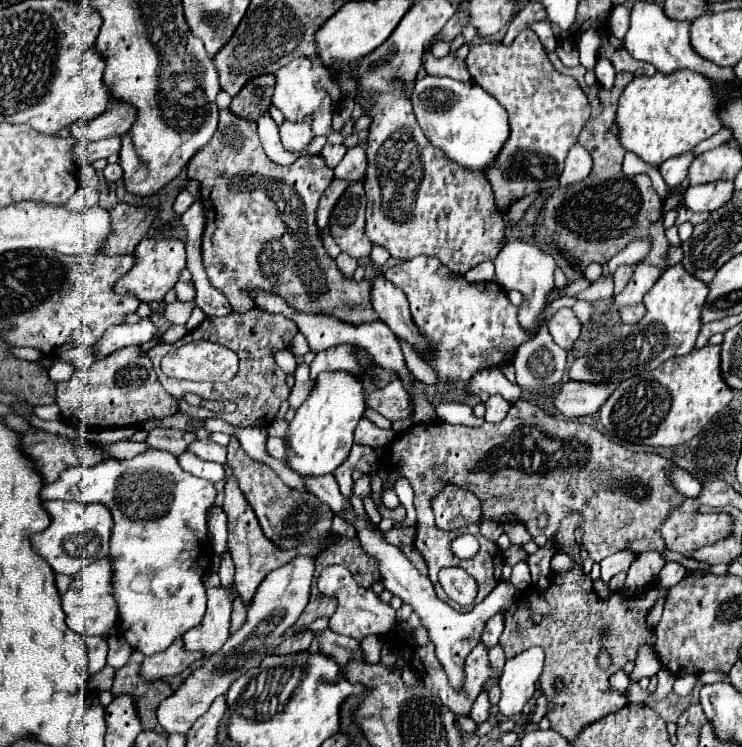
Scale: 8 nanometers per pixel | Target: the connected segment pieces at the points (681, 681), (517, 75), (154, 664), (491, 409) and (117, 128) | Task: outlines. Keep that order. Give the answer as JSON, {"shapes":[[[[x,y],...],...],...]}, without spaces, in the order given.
{"shapes":[[[[694,674],[679,676],[674,682],[672,691],[678,696],[686,696],[692,692],[698,682],[698,676]]],[[[523,30],[509,46],[501,42],[471,44],[465,62],[471,78],[493,94],[509,112],[511,136],[497,162],[487,170],[495,192],[495,204],[501,212],[507,212],[509,198],[517,200],[535,190],[557,186],[565,166],[565,154],[585,128],[591,106],[577,80],[553,68],[545,46],[533,30]]],[[[177,638],[177,642],[173,642],[173,646],[169,646],[169,650],[143,660],[141,676],[147,680],[177,676],[185,668],[199,662],[201,658],[203,658],[203,654],[189,654],[189,650],[185,650],[185,644],[181,642],[181,638]]],[[[491,396],[485,404],[485,420],[487,422],[501,422],[509,412],[509,402],[505,402],[501,396]]],[[[113,102],[111,108],[107,112],[103,112],[101,116],[97,116],[89,122],[81,122],[81,120],[73,122],[71,136],[75,136],[77,140],[85,138],[89,142],[109,138],[109,136],[119,136],[119,134],[123,136],[133,126],[135,120],[137,120],[135,106],[129,106],[127,102]]]]}

